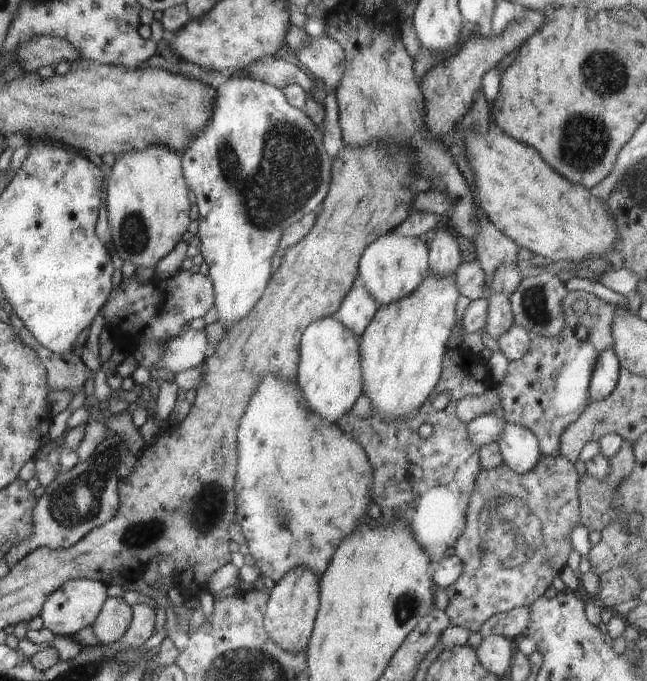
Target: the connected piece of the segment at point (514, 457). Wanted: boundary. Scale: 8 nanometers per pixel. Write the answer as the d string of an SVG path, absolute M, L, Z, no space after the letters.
M506 421L502 438L496 442L502 453L503 462L518 474L526 474L540 460L538 438L518 424Z

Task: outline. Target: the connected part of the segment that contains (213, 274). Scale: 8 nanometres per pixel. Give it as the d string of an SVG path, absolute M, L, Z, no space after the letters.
M233 74L218 86L216 92L218 94L216 94L216 104L214 104L212 116L210 116L206 128L200 130L196 134L196 138L190 142L190 146L184 150L181 162L186 186L197 198L196 206L198 206L199 210L197 219L199 230L197 234L201 243L199 260L206 261L209 264L209 277L212 280L215 306L216 310L218 310L217 321L228 331L230 328L234 328L242 318L248 316L252 306L256 306L256 302L260 300L262 292L266 290L266 284L270 282L273 274L272 256L278 253L278 242L280 242L280 236L284 234L284 230L288 226L292 226L296 220L300 220L302 216L306 216L310 212L320 212L322 210L322 202L324 202L328 186L330 186L330 158L328 158L328 152L324 149L324 144L322 143L323 134L319 131L319 128L308 118L306 113L290 106L286 102L282 89L262 82L258 78L252 78L252 76L237 76Z

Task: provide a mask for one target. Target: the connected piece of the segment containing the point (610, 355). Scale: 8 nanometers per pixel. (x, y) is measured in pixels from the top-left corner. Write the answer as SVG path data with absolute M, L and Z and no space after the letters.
M608 348L598 354L598 360L591 374L589 400L598 401L606 398L614 388L619 378L620 363L613 348Z

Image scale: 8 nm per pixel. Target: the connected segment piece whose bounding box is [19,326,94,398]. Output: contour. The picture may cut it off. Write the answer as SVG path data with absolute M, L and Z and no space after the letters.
M20 328L20 340L30 346L40 358L40 362L48 372L48 386L56 392L72 393L73 397L80 393L82 386L88 376L94 375L94 372L84 364L83 360L74 354L74 351L68 354L56 354L44 348L30 334L28 328Z

